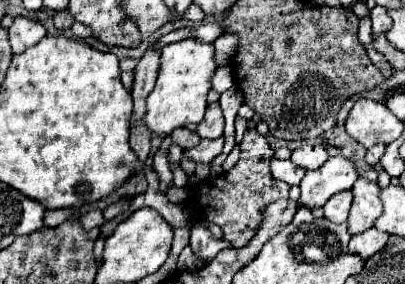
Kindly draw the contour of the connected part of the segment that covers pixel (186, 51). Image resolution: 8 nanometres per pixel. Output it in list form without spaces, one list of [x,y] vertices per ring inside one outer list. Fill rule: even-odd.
[[[195,37],[181,39],[177,43],[169,43],[161,53],[161,69],[157,77],[157,85],[147,97],[147,127],[153,133],[169,135],[177,127],[185,127],[191,123],[201,123],[207,109],[207,93],[211,91],[211,77],[217,69],[215,63],[215,47],[213,43],[197,41]]]

